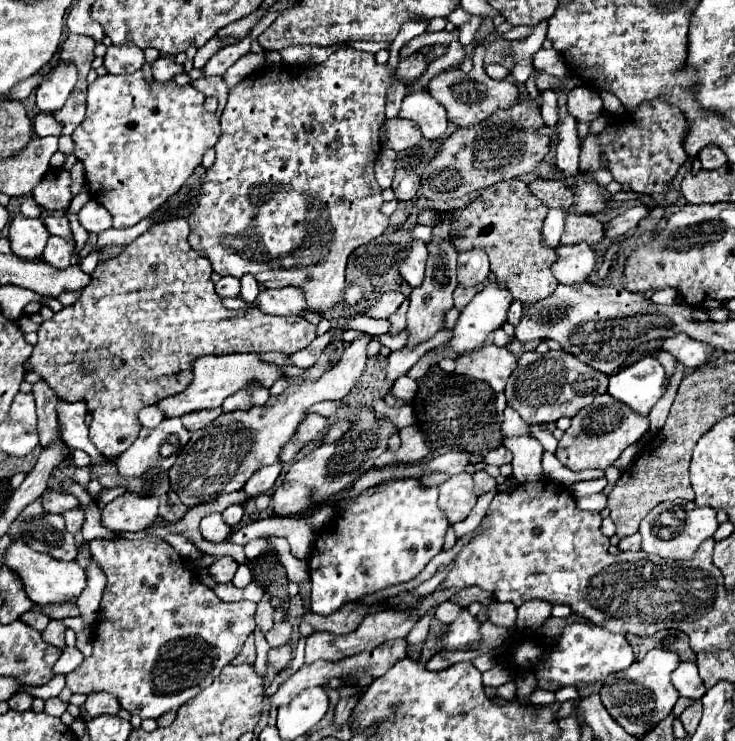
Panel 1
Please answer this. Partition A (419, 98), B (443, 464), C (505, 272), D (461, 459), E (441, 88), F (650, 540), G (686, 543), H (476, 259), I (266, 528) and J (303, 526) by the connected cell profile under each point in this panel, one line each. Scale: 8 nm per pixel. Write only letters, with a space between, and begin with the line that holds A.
A
B D
C
E
F G
H
I J

